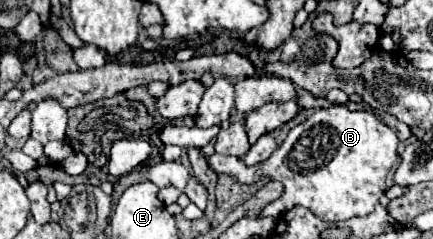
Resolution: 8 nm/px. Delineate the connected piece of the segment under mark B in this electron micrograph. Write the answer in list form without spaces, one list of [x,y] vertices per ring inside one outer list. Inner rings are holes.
[[[342,105],[316,109],[304,123],[294,127],[284,143],[272,153],[266,163],[246,167],[240,157],[218,155],[208,157],[208,165],[216,173],[236,177],[240,183],[254,183],[262,177],[278,179],[286,191],[282,199],[270,203],[258,217],[276,217],[290,207],[302,205],[326,223],[346,221],[350,217],[366,217],[386,191],[386,177],[398,155],[396,133],[366,111],[348,111]]]

